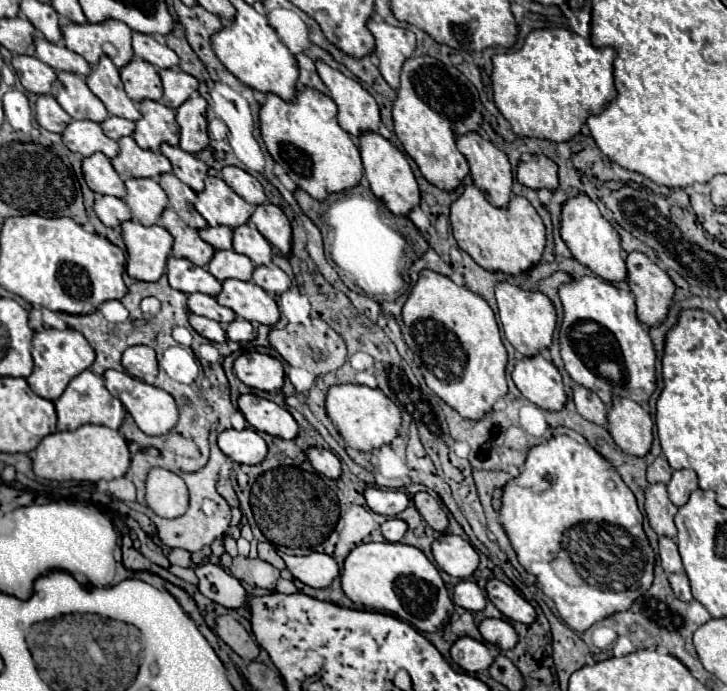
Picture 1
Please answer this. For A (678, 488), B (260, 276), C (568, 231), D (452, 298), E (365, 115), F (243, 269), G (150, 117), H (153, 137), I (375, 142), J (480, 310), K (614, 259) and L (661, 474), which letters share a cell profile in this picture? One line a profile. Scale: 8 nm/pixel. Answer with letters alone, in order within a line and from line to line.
A
B
C K
D J
E
F
G H
I
L

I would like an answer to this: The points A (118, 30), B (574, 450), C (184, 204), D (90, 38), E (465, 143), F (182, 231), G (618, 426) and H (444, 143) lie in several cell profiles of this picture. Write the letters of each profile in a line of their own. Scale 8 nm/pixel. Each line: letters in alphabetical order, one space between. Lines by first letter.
A D
B
C
E
F
G
H

